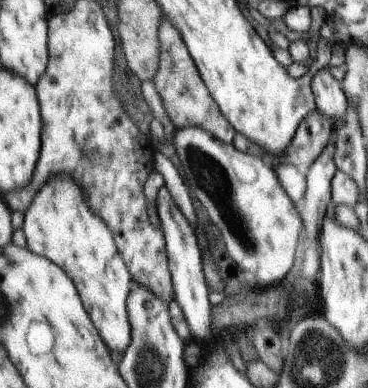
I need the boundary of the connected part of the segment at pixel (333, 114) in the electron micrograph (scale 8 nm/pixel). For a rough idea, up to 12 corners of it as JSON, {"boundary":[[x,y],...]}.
{"boundary":[[324,67],[311,81],[317,109],[332,120],[345,114],[340,81]]}

